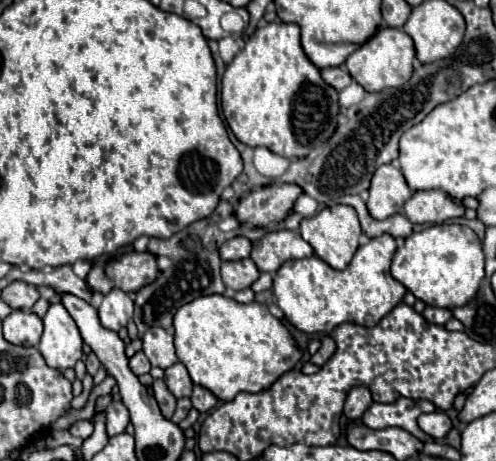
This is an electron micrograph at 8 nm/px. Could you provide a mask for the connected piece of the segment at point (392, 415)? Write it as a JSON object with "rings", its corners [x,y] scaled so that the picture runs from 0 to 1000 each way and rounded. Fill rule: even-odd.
{"rings":[[[800,863],[792,876],[748,876],[748,885],[732,898],[732,920],[752,933],[800,924],[853,959],[867,959],[873,950],[851,937],[841,920],[845,898],[857,894],[877,894],[877,881],[865,868]]]}

